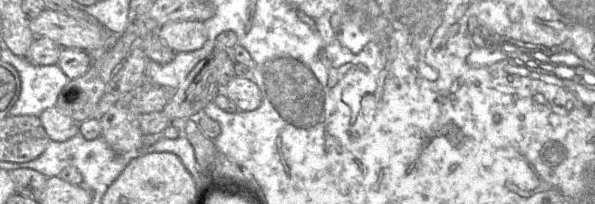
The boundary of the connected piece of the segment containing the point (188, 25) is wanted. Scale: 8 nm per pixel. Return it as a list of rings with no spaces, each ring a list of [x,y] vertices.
[[[198,20],[165,23],[159,29],[159,35],[175,53],[197,50],[207,41],[205,23]]]

